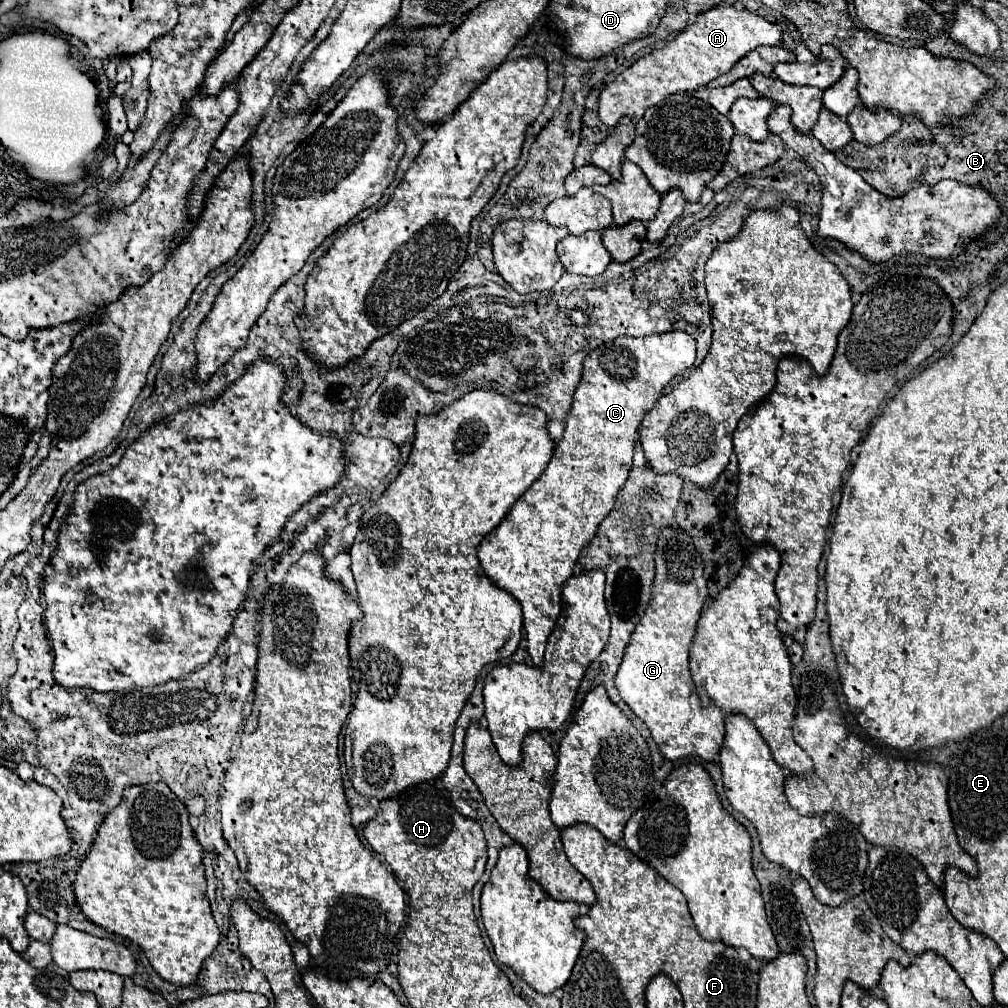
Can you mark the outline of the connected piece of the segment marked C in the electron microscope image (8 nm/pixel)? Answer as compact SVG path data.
M679 330L667 334L653 334L647 338L623 336L593 350L585 360L585 370L579 386L575 388L571 412L567 416L565 434L563 440L555 446L551 462L547 464L539 480L535 480L533 486L515 502L507 518L477 546L477 556L487 578L495 582L495 586L515 596L523 608L523 628L527 634L527 650L531 654L533 666L543 666L545 646L553 628L557 626L557 618L561 612L563 584L573 576L573 568L581 550L595 538L599 524L615 506L617 492L629 476L637 430L643 416L661 398L663 388L675 376L681 376L685 370L693 368L693 364L695 340Z

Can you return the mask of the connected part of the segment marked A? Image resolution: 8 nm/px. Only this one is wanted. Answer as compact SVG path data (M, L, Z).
M733 6L711 8L705 14L699 14L697 20L695 20L695 24L687 26L687 30L683 30L677 38L673 38L671 42L667 42L663 48L657 48L657 50L641 56L637 62L633 62L633 66L629 66L627 70L623 70L615 78L615 82L611 82L599 94L599 118L601 118L601 122L607 128L613 128L619 122L619 118L623 118L623 116L629 116L633 120L641 120L643 118L643 112L649 106L659 104L661 100L665 100L671 94L691 92L691 90L697 90L699 86L705 86L713 78L729 72L737 60L741 60L743 56L747 56L757 46L781 46L781 44L783 44L781 30L775 24L767 22L765 18L761 18L757 14L749 14L747 10L737 12Z

